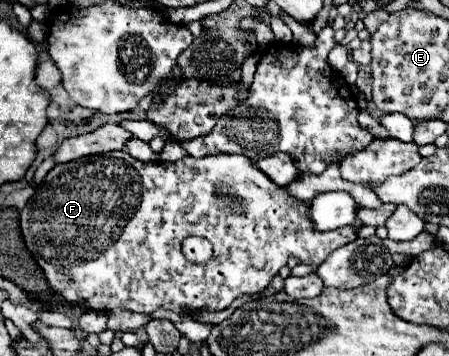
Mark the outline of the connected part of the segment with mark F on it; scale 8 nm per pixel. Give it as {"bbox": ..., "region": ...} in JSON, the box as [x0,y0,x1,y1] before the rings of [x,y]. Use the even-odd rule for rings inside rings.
{"bbox":[20,151,362,313],"region":[[[112,151],[112,153],[82,157],[82,159],[76,159],[76,161],[56,165],[44,177],[44,181],[36,187],[34,197],[20,211],[20,229],[22,229],[24,243],[30,249],[30,253],[34,255],[34,259],[38,261],[38,265],[42,267],[42,271],[46,275],[46,281],[52,287],[52,291],[62,295],[68,303],[84,303],[90,311],[102,311],[102,313],[108,313],[114,307],[122,307],[122,309],[132,311],[132,313],[152,313],[158,307],[174,311],[174,313],[220,311],[220,309],[226,309],[240,295],[262,293],[270,285],[270,281],[278,275],[278,269],[284,267],[290,257],[300,257],[302,263],[320,265],[340,245],[346,245],[346,243],[354,241],[358,237],[360,227],[362,227],[362,223],[356,221],[354,225],[344,227],[344,229],[318,231],[314,227],[314,223],[310,221],[310,209],[304,201],[298,201],[286,189],[280,189],[278,185],[272,185],[272,181],[268,181],[268,177],[264,177],[264,173],[260,173],[260,169],[256,169],[256,165],[246,155],[224,155],[224,153],[208,155],[204,159],[196,159],[196,157],[188,155],[188,157],[184,157],[176,163],[154,163],[154,165],[136,161],[126,151]],[[190,235],[206,237],[212,243],[214,255],[208,263],[192,263],[184,257],[182,241]]]}

